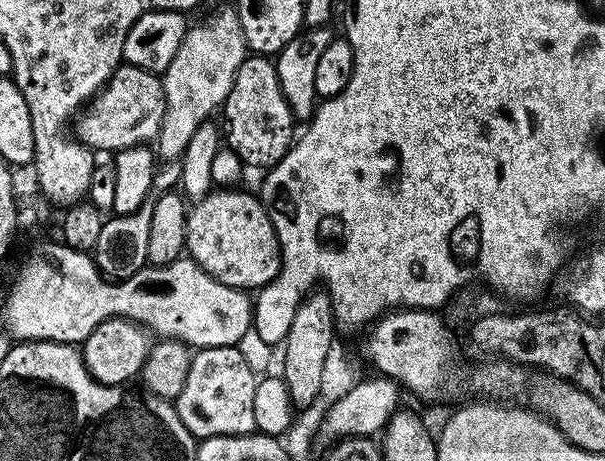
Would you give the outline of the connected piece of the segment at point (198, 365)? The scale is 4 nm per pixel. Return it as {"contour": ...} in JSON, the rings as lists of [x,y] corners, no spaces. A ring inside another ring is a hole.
{"contour":[[[240,345],[198,349],[189,359],[186,379],[175,399],[181,430],[194,434],[197,440],[254,433],[256,387],[255,372],[247,364]]]}

